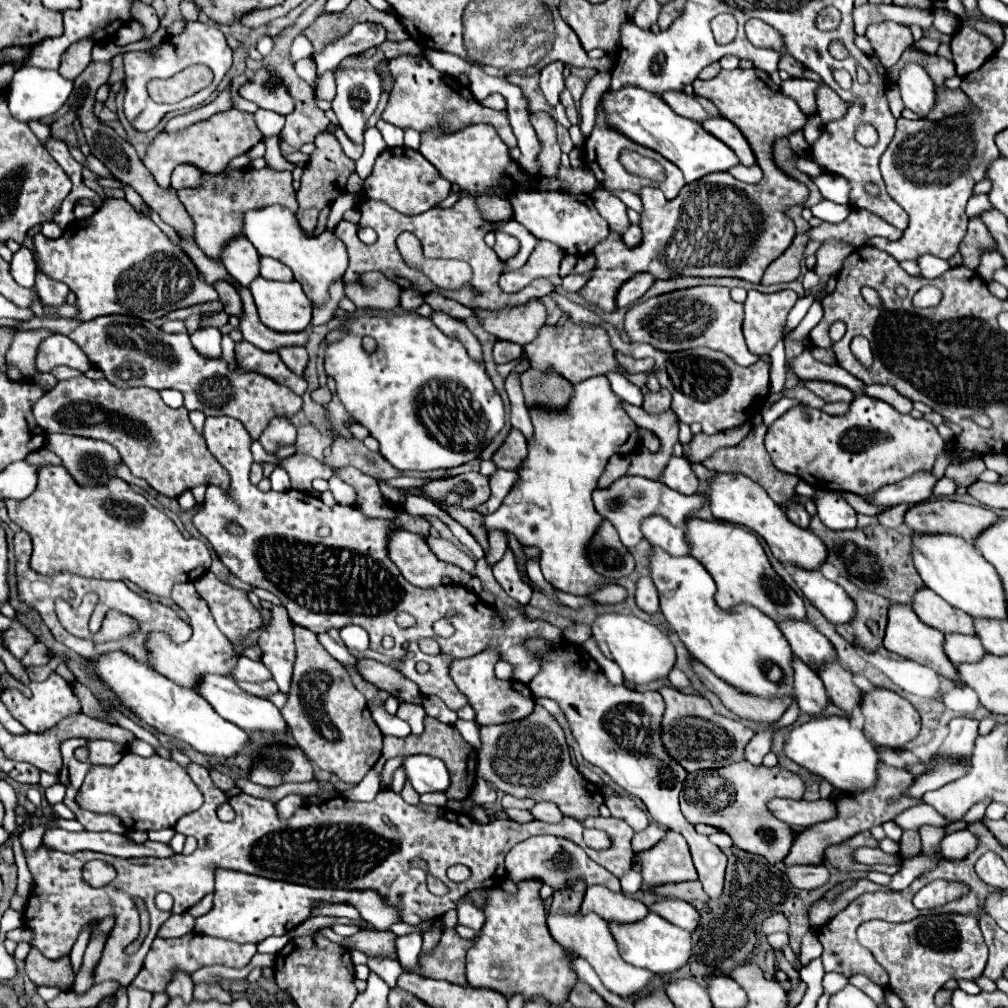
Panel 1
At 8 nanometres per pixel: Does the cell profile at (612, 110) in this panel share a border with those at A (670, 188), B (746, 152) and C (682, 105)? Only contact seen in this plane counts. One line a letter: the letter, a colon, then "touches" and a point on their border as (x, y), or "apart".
A: touches (674, 164)
B: touches (721, 141)
C: touches (678, 113)

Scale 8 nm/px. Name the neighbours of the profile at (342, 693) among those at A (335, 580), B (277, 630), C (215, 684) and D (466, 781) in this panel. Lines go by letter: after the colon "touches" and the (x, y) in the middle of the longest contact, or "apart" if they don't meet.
A: touches (306, 628)
B: touches (295, 659)
C: touches (284, 719)
D: touches (382, 745)

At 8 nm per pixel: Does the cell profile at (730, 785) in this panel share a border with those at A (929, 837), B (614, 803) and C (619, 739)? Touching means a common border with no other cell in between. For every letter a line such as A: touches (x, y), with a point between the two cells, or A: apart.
A: apart
B: apart
C: touches (679, 804)

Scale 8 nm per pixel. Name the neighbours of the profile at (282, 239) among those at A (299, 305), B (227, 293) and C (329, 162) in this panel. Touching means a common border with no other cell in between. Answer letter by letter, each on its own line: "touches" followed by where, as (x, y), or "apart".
A: touches (303, 291)
B: apart
C: touches (301, 226)

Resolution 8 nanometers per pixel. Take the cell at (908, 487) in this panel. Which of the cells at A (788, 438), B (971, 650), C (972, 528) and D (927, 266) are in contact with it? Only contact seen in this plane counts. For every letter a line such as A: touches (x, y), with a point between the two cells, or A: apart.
A: touches (897, 482)
B: apart
C: touches (921, 502)
D: apart

